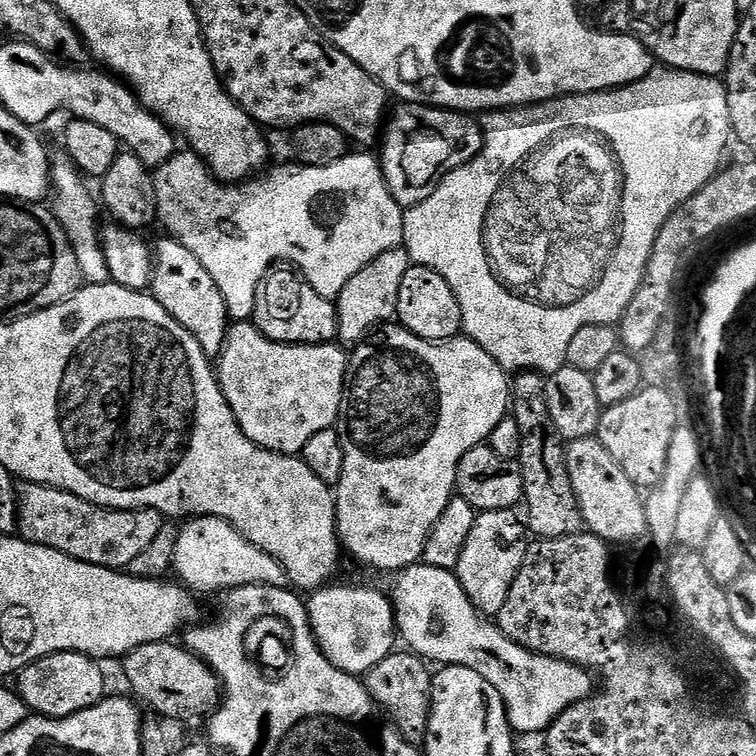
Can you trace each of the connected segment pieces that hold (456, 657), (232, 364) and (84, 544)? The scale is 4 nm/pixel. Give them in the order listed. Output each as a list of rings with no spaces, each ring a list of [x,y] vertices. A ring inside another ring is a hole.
[[[423,562],[412,564],[402,572],[395,573],[390,591],[392,611],[396,614],[396,632],[405,640],[407,647],[417,656],[436,666],[466,666],[474,670],[474,674],[482,674],[494,690],[504,699],[508,711],[508,721],[513,733],[548,731],[555,720],[563,714],[571,704],[582,703],[594,692],[593,673],[578,664],[565,660],[555,660],[552,656],[542,656],[515,644],[512,639],[500,629],[499,623],[481,614],[472,604],[472,599],[462,590],[460,579],[453,570],[442,570],[438,566],[430,566]]]
[[[236,322],[228,329],[218,363],[222,394],[250,442],[295,456],[303,453],[314,434],[337,427],[350,375],[349,353],[339,343],[279,344],[266,338],[255,324]]]
[[[29,480],[16,485],[16,515],[19,535],[32,544],[53,548],[94,566],[117,570],[127,570],[130,562],[154,542],[166,522],[153,508],[103,508],[61,488]]]

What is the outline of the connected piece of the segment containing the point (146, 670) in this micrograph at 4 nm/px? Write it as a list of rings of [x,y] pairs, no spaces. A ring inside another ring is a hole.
[[[159,640],[153,644],[143,644],[123,657],[124,676],[132,687],[131,695],[145,709],[153,708],[157,712],[153,713],[165,721],[200,719],[203,721],[220,707],[222,699],[220,680],[212,673],[209,664],[202,662],[193,652],[179,643],[176,643],[177,645],[172,643],[176,642]]]

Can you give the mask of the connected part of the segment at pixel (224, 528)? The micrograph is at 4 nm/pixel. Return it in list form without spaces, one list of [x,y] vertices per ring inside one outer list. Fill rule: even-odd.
[[[198,516],[187,521],[178,534],[178,547],[174,549],[174,562],[172,572],[177,576],[179,583],[193,593],[217,592],[223,594],[229,588],[241,588],[242,586],[254,586],[255,584],[276,584],[278,578],[278,565],[266,550],[258,550],[254,542],[250,542],[230,522],[213,516]]]

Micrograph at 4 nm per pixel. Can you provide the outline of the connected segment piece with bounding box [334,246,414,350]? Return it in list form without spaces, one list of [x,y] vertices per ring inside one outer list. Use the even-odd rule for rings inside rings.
[[[401,246],[374,258],[370,266],[362,266],[362,270],[358,270],[354,278],[350,278],[342,294],[334,301],[338,314],[336,340],[345,349],[352,350],[357,344],[363,344],[377,328],[395,317],[398,290],[402,290],[402,278],[406,278],[406,270],[413,266],[408,251]]]

